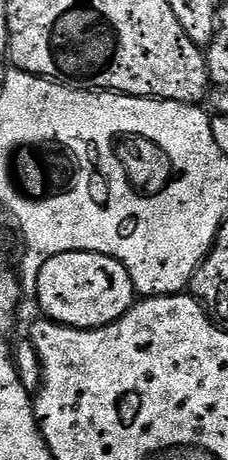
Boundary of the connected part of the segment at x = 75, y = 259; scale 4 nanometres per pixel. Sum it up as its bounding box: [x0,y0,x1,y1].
[35,251,137,331]

